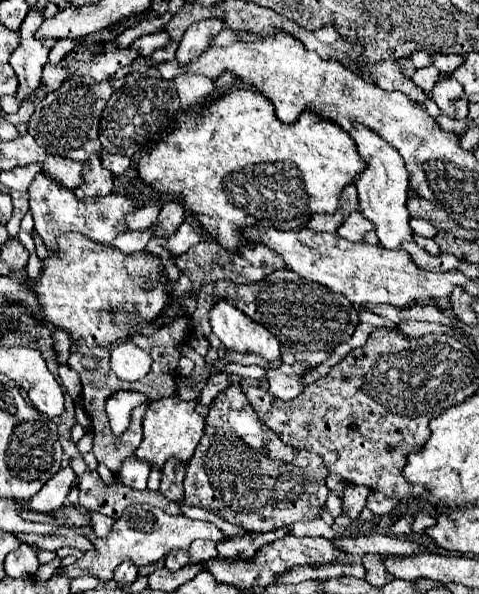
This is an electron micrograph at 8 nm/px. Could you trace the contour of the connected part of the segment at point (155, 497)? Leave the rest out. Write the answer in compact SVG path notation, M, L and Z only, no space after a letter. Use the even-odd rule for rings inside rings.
M62 413L60 417L54 417L54 421L56 421L56 425L58 425L58 435L60 435L62 449L64 449L64 453L68 455L68 459L70 459L68 463L70 463L70 467L74 469L76 477L78 477L78 491L80 491L80 505L82 505L82 507L86 507L86 509L92 507L92 511L100 511L100 513L104 513L104 515L108 515L108 517L112 517L112 519L118 519L118 517L122 515L122 511L124 511L130 503L136 503L136 501L138 501L138 503L156 505L156 507L160 507L162 511L166 511L166 513L170 513L170 515L180 515L178 503L164 499L164 495L162 495L160 491L150 491L150 489L136 491L136 489L130 489L130 487L122 485L120 481L114 481L114 483L110 483L110 485L102 483L98 471L90 471L90 469L88 469L86 461L82 459L80 451L76 449L76 443L74 443L72 437L70 437L70 427L76 423L74 413Z

